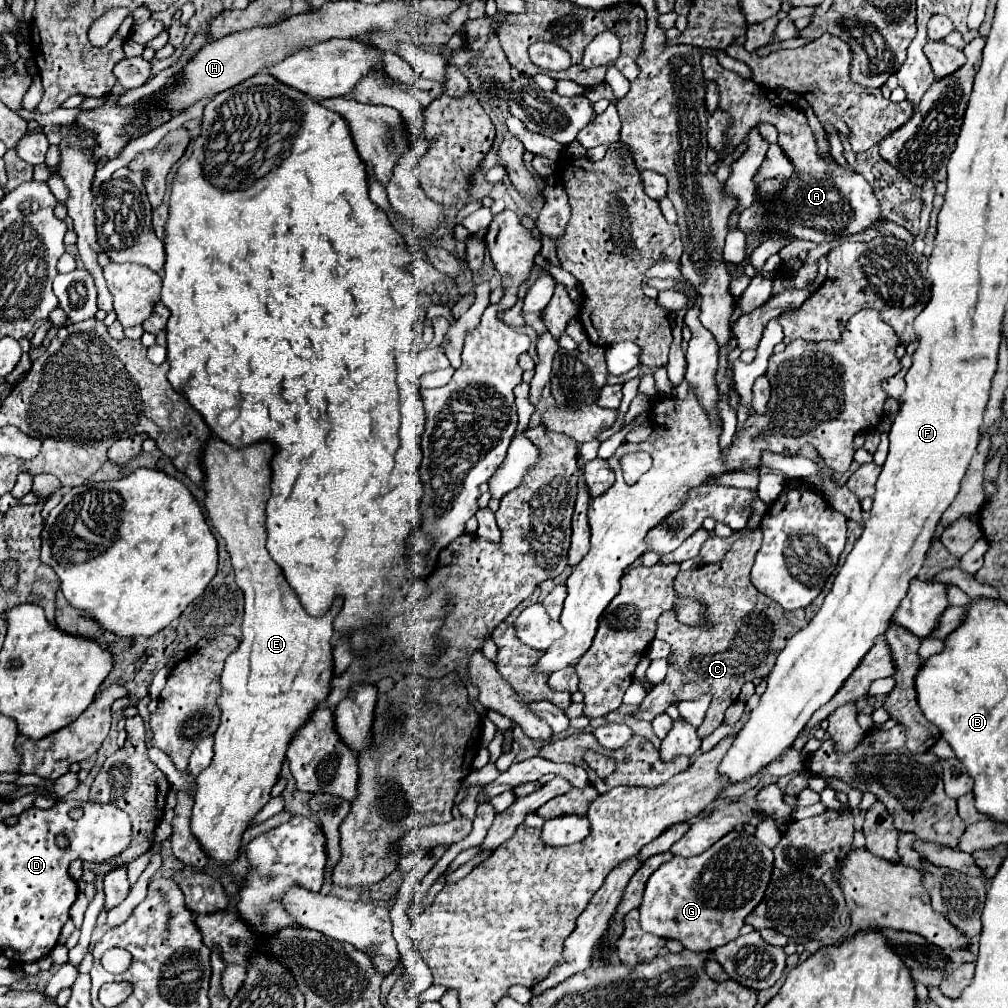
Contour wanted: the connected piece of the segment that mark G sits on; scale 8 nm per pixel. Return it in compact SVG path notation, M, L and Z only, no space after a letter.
M733 829L721 837L711 849L695 857L673 857L663 863L647 881L641 911L641 927L653 935L665 939L677 939L689 951L713 951L735 939L743 927L743 919L759 905L769 877L773 871L773 851L759 843L753 835Z

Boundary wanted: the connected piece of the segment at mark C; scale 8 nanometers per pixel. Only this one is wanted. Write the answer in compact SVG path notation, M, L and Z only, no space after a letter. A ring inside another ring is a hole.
M761 529L753 533L753 537L743 537L735 541L723 561L715 565L703 565L691 571L679 571L673 581L677 597L695 597L706 605L705 627L690 627L677 621L677 613L665 611L657 619L655 637L663 639L671 645L669 655L669 671L661 685L653 687L643 703L639 705L633 717L653 721L655 715L665 713L665 703L671 703L671 697L677 699L697 699L705 693L711 695L711 705L705 713L703 723L697 729L701 739L709 737L721 723L723 713L733 701L739 697L739 689L743 683L751 681L753 671L765 671L765 675L773 669L773 663L785 643L807 625L805 611L785 611L777 601L759 593L751 581L751 565L755 553L761 545Z

